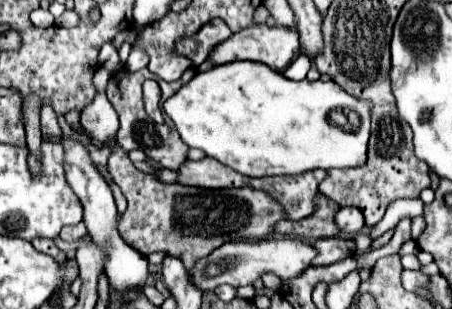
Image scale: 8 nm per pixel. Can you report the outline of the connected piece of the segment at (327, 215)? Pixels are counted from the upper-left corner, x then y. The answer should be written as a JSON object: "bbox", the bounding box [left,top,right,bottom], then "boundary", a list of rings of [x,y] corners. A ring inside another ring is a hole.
{"bbox":[276,194,342,240],"boundary":[[[318,194],[314,198],[314,212],[306,216],[304,220],[292,222],[280,222],[276,226],[276,232],[282,236],[292,236],[292,238],[302,238],[302,240],[316,240],[316,238],[334,238],[340,236],[342,232],[338,230],[334,222],[334,214],[338,212],[338,204],[324,194]]]}

